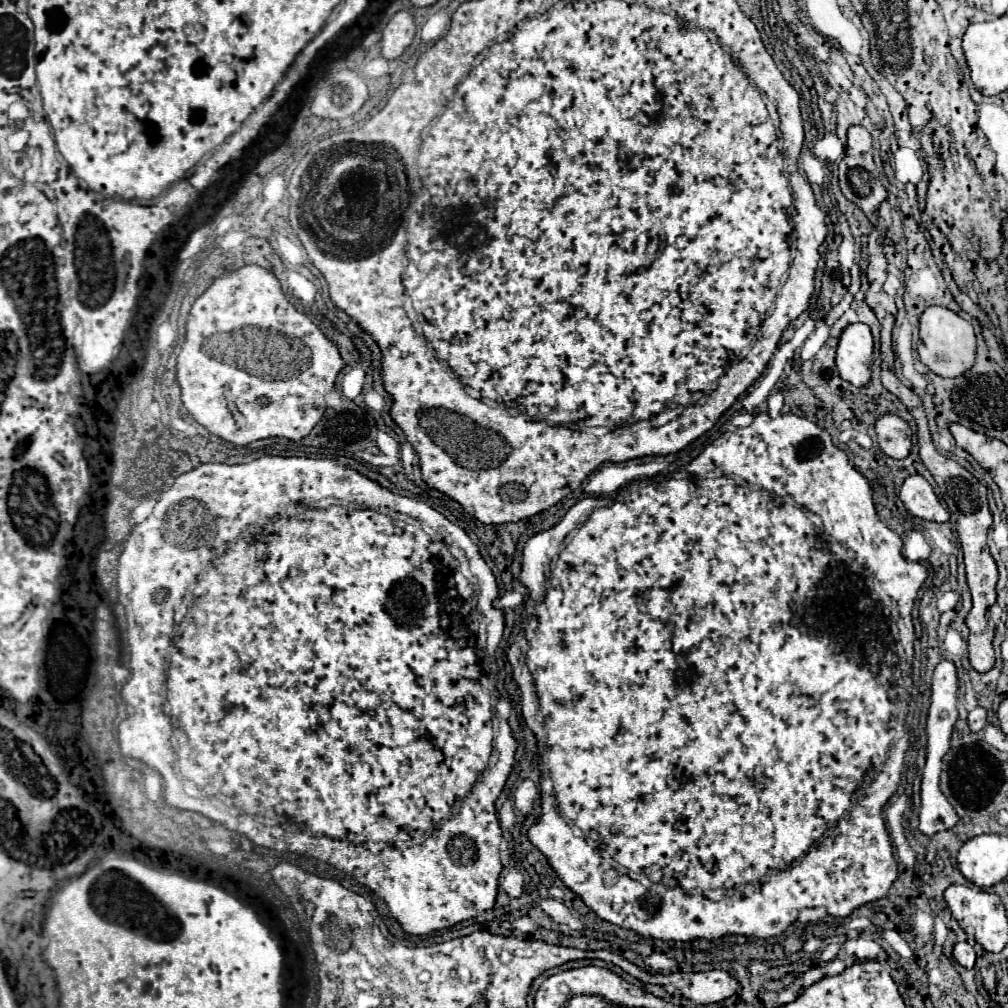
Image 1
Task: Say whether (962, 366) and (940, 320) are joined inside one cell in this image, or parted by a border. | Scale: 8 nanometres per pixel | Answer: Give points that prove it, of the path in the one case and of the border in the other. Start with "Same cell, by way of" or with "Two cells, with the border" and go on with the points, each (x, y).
Same cell, by way of (950, 344)

